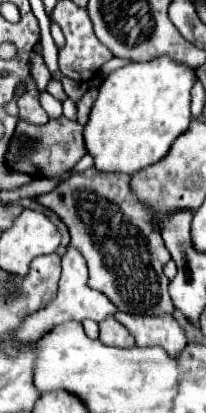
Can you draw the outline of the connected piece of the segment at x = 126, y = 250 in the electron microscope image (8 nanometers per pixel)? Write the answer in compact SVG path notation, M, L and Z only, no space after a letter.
M86 169L84 173L74 173L70 179L60 183L54 191L38 195L36 201L54 213L68 225L72 241L70 245L82 253L90 271L90 287L104 293L110 301L116 303L120 311L138 313L138 315L162 315L172 313L174 305L168 295L168 279L162 273L162 267L170 261L158 227L154 227L152 209L146 207L130 189L130 175L122 173L102 173L98 169Z

